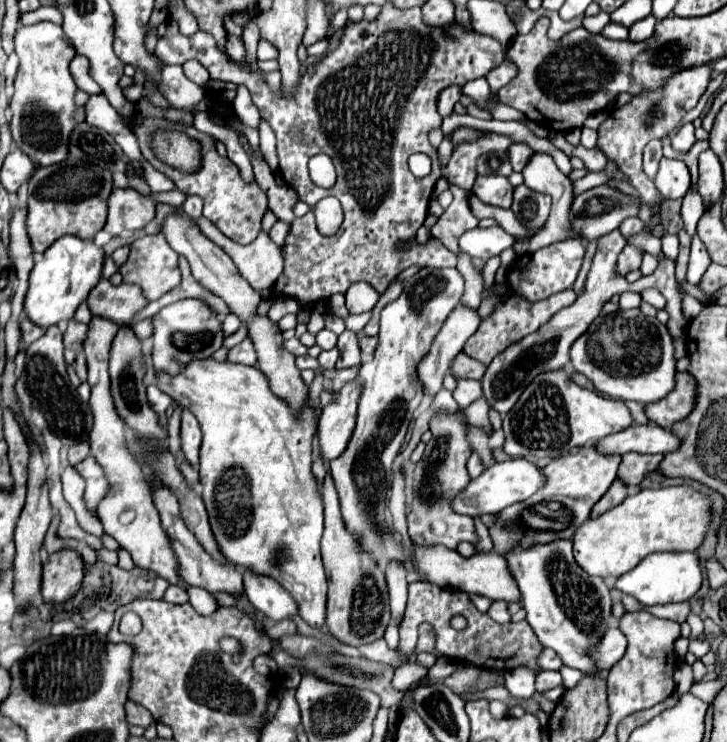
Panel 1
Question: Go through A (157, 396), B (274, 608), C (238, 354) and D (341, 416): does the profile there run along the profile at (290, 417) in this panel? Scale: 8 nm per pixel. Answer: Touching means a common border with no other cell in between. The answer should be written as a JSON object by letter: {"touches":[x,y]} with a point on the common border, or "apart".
{"A":{"touches":[163,391]},"B":{"touches":[277,582]},"C":{"touches":[240,363]},"D":{"touches":[316,428]}}

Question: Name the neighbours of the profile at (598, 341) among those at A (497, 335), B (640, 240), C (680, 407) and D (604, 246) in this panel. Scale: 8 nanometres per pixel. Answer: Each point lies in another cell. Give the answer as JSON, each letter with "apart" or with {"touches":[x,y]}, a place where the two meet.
{"A":"apart","B":"apart","C":{"touches":[667,393]},"D":{"touches":[579,337]}}

